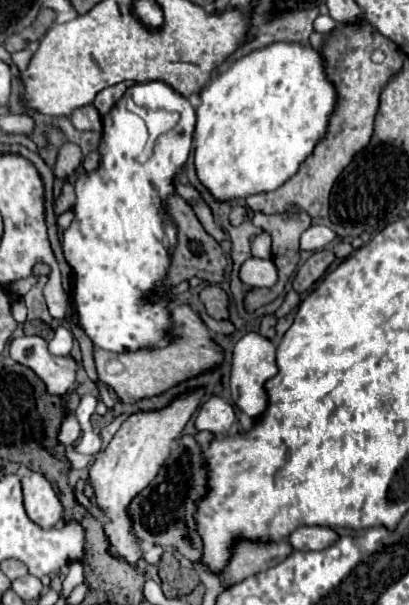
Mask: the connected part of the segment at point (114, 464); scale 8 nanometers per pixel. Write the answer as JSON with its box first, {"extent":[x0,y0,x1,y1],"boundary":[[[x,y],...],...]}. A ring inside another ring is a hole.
{"extent":[90,391,204,565],"boundary":[[[194,391],[184,397],[172,401],[170,407],[158,413],[134,413],[130,415],[120,431],[114,435],[110,445],[96,457],[94,465],[90,467],[90,481],[94,485],[96,503],[106,513],[104,531],[110,539],[110,551],[118,557],[124,557],[130,565],[136,565],[142,553],[142,545],[136,541],[130,529],[130,519],[126,515],[126,507],[136,493],[140,493],[158,473],[164,459],[170,455],[174,439],[182,433],[188,419],[196,411],[204,391]]]}

